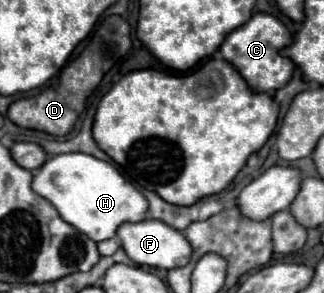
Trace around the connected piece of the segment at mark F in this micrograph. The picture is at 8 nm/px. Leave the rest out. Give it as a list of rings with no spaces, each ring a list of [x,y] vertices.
[[[141,220],[141,222],[127,222],[119,226],[117,232],[123,250],[127,252],[127,256],[139,264],[139,266],[153,266],[153,268],[179,268],[185,266],[191,258],[191,246],[187,244],[185,236],[181,232],[175,232],[175,228],[167,228],[167,224],[163,224],[161,220]]]

